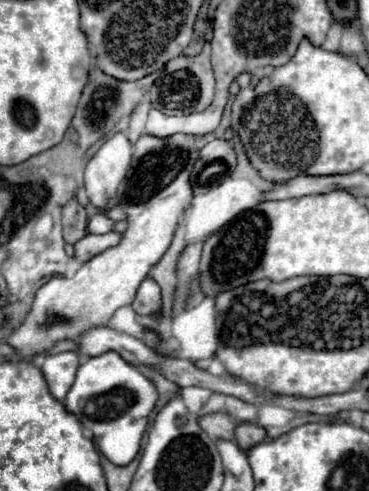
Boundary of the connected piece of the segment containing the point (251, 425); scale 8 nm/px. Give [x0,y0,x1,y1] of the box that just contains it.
[235,422,267,448]

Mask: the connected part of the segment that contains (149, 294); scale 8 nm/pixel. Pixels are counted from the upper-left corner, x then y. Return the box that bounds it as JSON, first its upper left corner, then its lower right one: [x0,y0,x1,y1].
[131,280,161,314]

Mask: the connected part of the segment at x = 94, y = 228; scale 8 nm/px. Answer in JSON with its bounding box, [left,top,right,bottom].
[87,212,113,234]

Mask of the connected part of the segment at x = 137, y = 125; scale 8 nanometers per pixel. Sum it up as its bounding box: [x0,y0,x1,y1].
[127,102,151,144]

